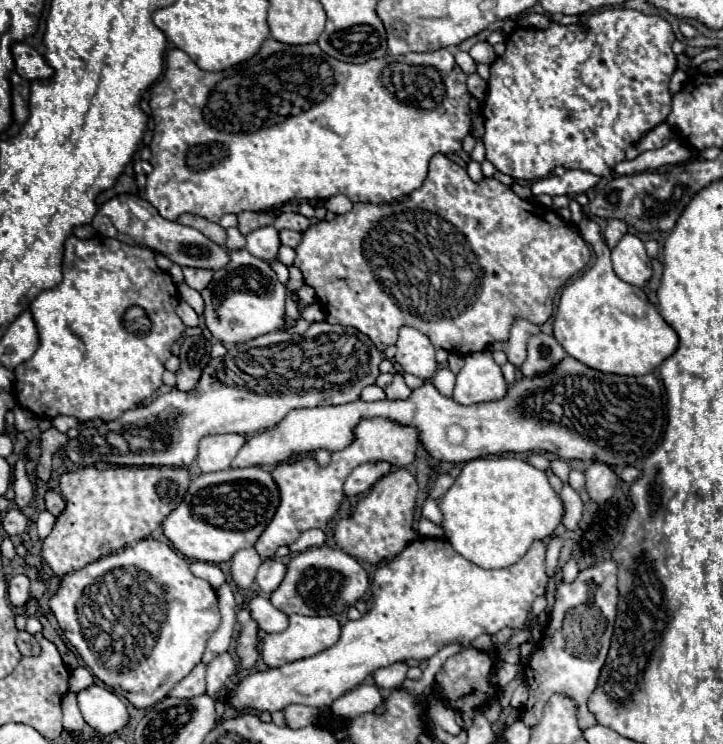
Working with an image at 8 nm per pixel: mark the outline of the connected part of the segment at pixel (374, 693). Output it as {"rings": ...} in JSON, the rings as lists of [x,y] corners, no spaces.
{"rings":[[[363,683],[357,689],[339,697],[331,705],[331,709],[335,711],[335,715],[339,715],[343,719],[353,719],[353,717],[359,717],[363,713],[371,713],[381,701],[383,701],[383,697],[379,693],[379,687]]]}

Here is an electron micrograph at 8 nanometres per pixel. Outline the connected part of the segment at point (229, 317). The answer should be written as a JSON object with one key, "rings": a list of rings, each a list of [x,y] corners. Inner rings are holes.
{"rings":[[[247,249],[231,251],[231,263],[215,271],[213,281],[201,291],[205,301],[205,325],[221,343],[243,343],[259,335],[283,329],[285,287],[267,261],[253,257]]]}

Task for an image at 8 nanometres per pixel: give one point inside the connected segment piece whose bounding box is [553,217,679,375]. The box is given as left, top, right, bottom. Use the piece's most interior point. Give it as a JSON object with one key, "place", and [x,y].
{"place":[607,324]}

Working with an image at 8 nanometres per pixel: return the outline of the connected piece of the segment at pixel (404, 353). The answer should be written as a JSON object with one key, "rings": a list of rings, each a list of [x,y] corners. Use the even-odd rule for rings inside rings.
{"rings":[[[401,327],[397,341],[395,361],[407,371],[423,381],[429,381],[437,371],[435,347],[429,337],[415,327]]]}

